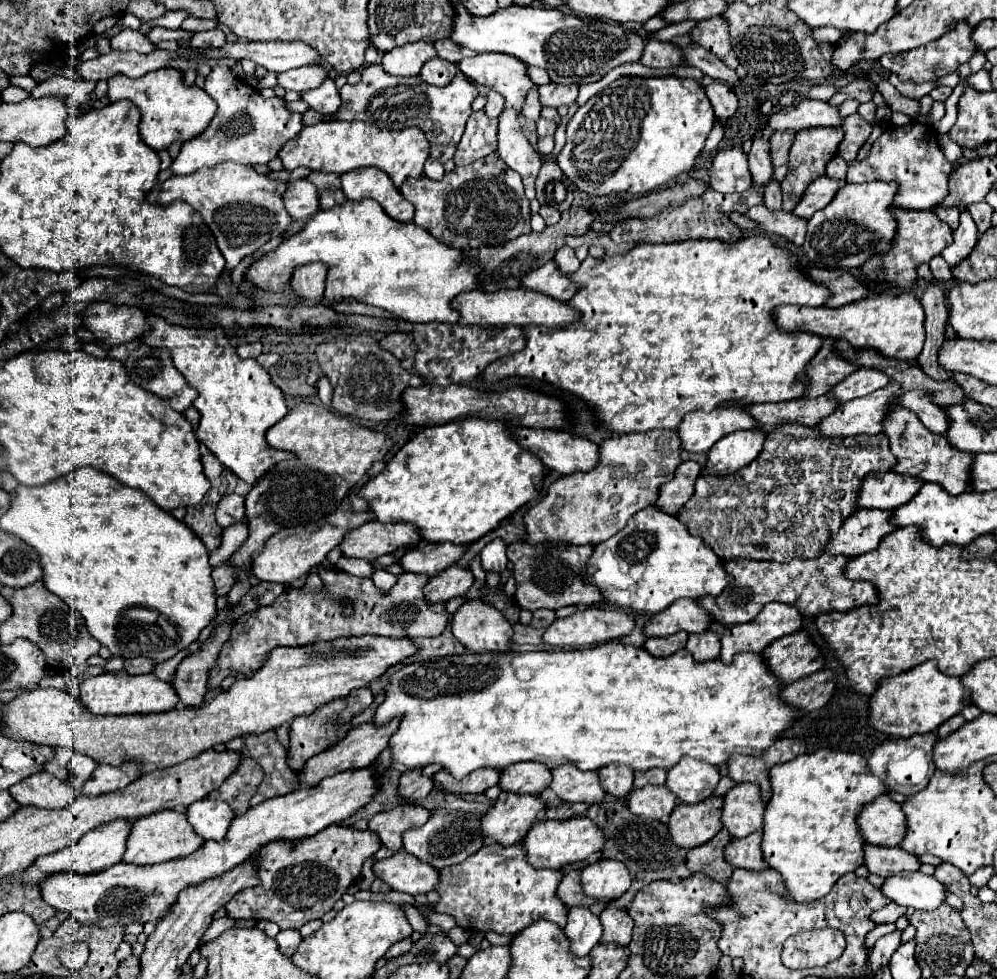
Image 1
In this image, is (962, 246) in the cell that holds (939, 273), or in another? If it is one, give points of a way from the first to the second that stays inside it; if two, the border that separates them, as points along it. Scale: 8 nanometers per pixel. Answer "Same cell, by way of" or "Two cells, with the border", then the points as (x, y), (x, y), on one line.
Two cells, with the border (940, 255), (949, 264), (949, 267), (952, 268)

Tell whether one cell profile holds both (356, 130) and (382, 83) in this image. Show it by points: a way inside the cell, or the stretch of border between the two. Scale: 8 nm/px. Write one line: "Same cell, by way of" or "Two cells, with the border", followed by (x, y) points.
Two cells, with the border (335, 117), (350, 122), (364, 121), (379, 129), (403, 130), (409, 127), (421, 128), (425, 137), (427, 137), (427, 141), (430, 143), (430, 157)

